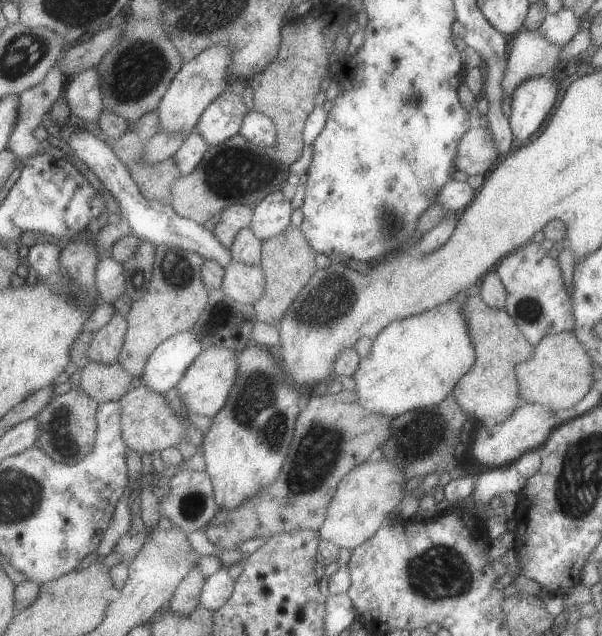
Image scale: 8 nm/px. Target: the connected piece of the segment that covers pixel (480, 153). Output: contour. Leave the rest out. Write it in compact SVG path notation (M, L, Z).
M476 124L461 137L455 168L468 176L487 176L499 159L490 130Z

